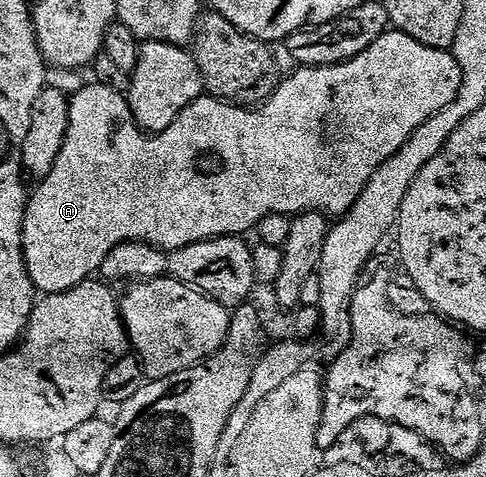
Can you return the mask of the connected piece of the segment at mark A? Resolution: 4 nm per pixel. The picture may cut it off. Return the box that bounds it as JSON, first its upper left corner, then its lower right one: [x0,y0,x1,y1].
[24,32,464,295]

